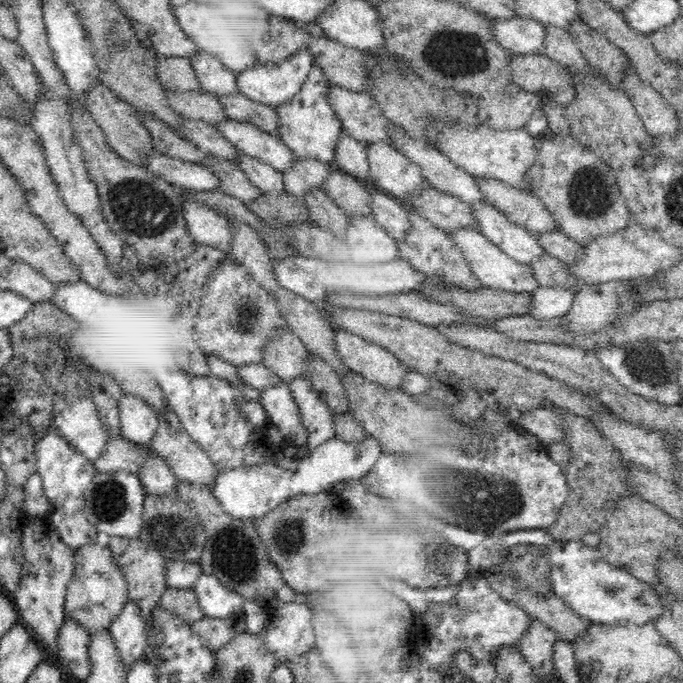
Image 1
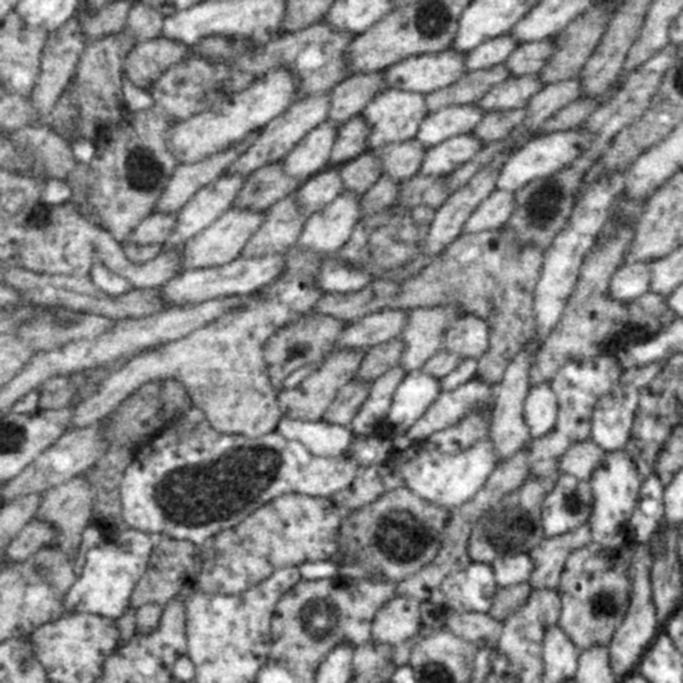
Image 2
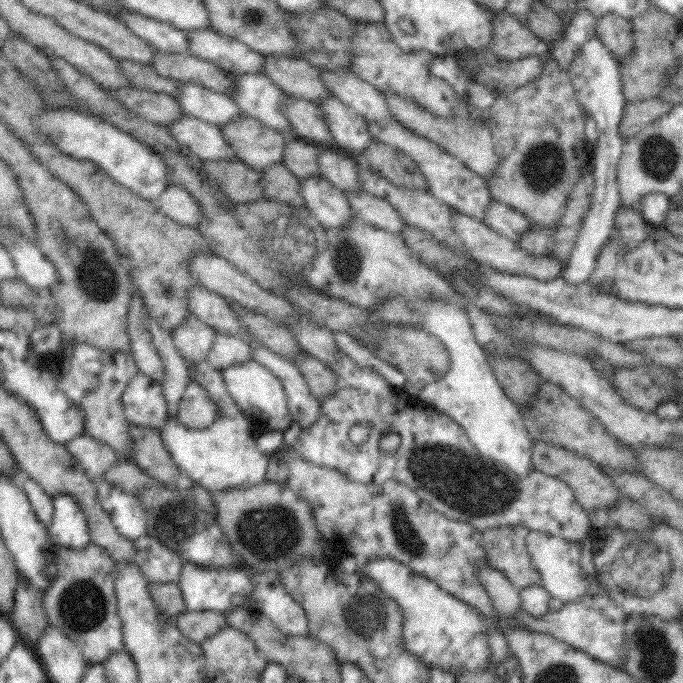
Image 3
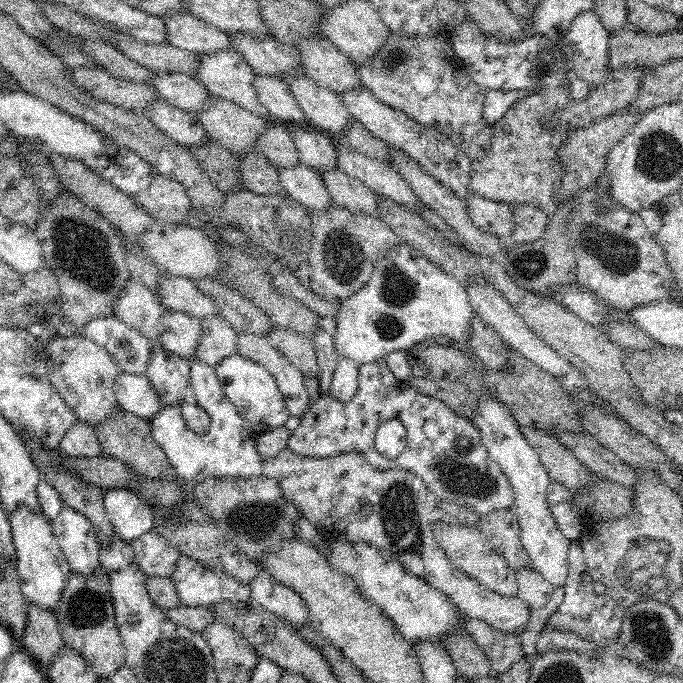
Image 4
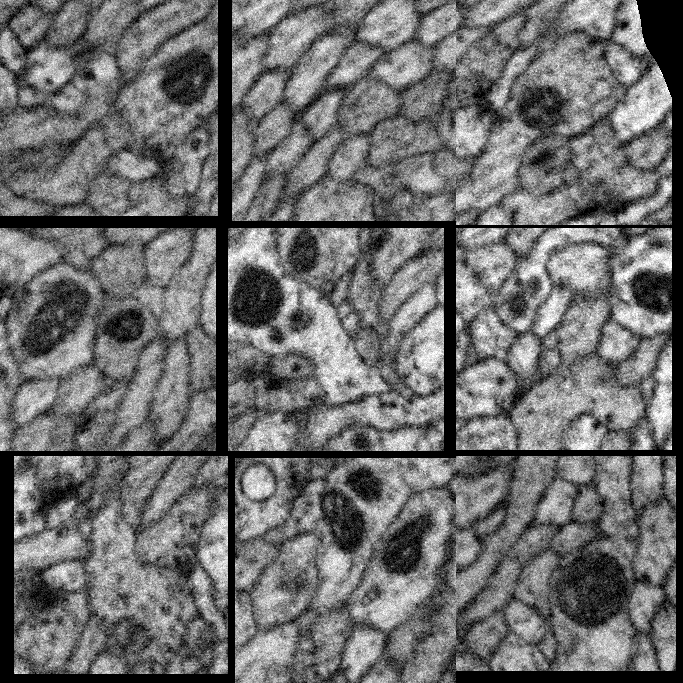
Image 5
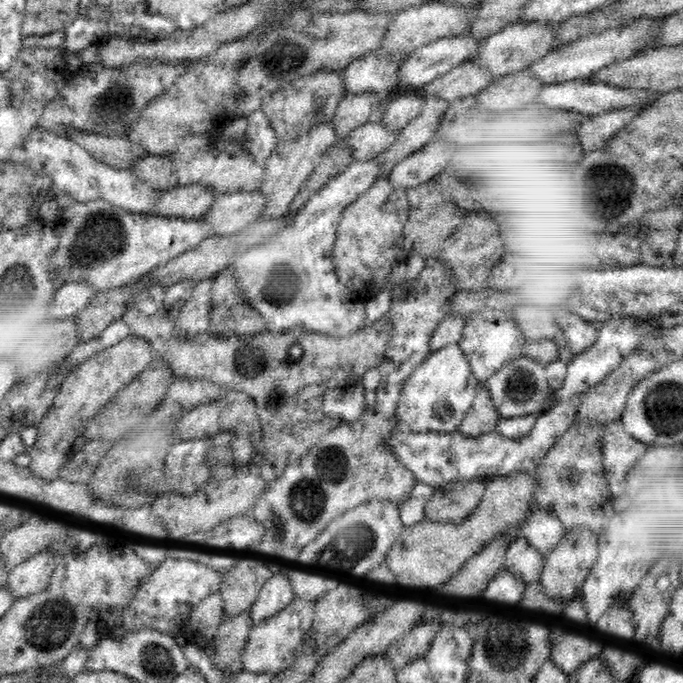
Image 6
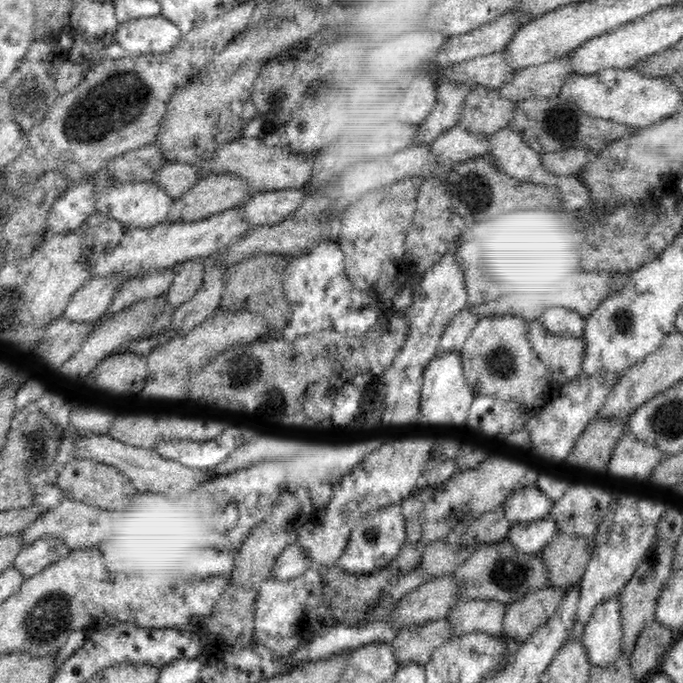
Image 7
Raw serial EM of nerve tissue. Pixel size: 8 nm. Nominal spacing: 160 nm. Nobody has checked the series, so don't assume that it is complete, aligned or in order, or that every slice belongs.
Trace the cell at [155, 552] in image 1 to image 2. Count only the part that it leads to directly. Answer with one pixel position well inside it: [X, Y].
[549, 556]

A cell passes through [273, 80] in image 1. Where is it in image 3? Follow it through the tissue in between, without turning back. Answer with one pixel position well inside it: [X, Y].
[233, 57]

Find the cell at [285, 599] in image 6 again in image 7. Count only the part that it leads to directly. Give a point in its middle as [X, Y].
[290, 563]

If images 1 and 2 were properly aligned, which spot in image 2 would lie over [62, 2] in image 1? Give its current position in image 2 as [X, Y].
[620, 2]

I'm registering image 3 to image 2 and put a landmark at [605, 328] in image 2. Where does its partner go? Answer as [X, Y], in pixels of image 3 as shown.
[77, 328]

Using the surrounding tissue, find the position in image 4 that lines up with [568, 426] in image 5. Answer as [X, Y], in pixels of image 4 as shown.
[142, 502]

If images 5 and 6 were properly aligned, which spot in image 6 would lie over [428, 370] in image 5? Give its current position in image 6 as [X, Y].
[423, 412]

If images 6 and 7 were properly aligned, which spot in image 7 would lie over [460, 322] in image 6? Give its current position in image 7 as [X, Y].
[457, 339]

